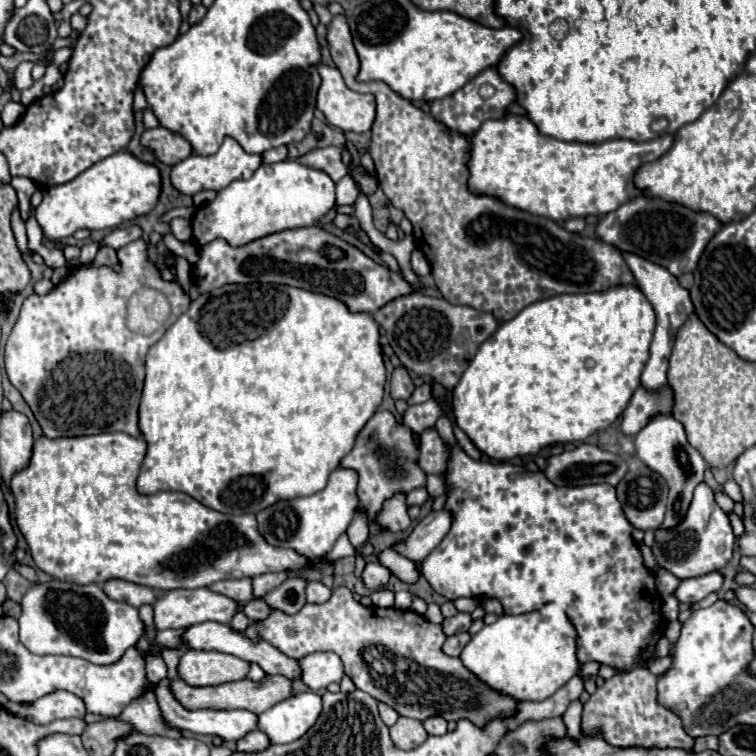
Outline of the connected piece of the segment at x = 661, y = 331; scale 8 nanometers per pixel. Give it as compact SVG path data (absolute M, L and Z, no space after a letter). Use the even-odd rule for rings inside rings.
M622 252L622 254L624 254L624 260L626 260L628 268L632 270L634 278L636 278L636 284L640 286L640 290L644 292L644 296L648 298L648 302L652 304L652 308L656 312L654 340L650 344L650 358L648 358L646 368L642 372L642 386L648 388L648 390L658 390L660 386L664 386L668 382L666 380L666 370L668 370L668 358L670 358L670 352L672 352L672 342L674 342L676 330L684 324L688 314L694 312L694 306L692 306L688 290L684 290L678 284L676 276L672 276L668 270L664 270L662 266L656 266L654 262L648 262L648 260L644 260L636 254L628 254L628 252Z

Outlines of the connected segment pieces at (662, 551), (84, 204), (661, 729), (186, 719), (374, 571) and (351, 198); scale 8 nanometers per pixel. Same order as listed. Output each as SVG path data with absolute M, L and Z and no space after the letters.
M702 482L694 490L694 498L684 516L684 522L680 522L680 526L674 526L674 528L654 530L652 554L658 566L668 570L676 578L684 580L684 578L704 576L704 574L722 570L732 558L734 542L736 542L736 536L732 534L732 526L726 512L722 512L722 508L716 504L712 488Z
M128 150L116 152L86 172L76 176L74 180L52 186L44 190L44 200L36 208L36 220L42 226L42 232L50 240L60 240L72 236L76 230L104 230L116 228L128 220L146 216L158 204L158 196L162 190L160 170L154 164L138 160Z
M636 666L628 674L616 674L608 678L598 690L584 702L580 728L588 736L600 734L610 746L616 748L682 748L692 752L694 740L684 732L676 714L662 708L656 702L658 676L646 666Z
M162 680L156 686L156 696L158 696L158 704L160 704L164 720L178 726L180 730L208 734L208 736L220 736L222 740L230 740L230 742L238 742L248 732L258 730L258 716L248 710L186 710L184 706L178 704L174 694L168 690L168 680Z
M368 560L360 578L368 590L380 590L388 584L390 570L386 566L382 566L378 560Z
M350 172L336 184L336 206L352 206L358 198L358 188Z

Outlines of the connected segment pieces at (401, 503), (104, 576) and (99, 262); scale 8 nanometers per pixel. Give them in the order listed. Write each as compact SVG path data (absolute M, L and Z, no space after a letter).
M394 494L384 500L380 514L376 514L374 522L388 532L402 532L410 526L410 516L406 512L406 494Z
M104 432L104 434L96 434L96 436L80 436L80 438L58 438L58 440L48 440L46 436L38 438L34 442L34 454L30 460L30 466L22 472L18 472L12 478L12 494L16 498L16 518L18 518L18 528L24 534L32 558L36 562L36 566L50 574L52 578L58 580L66 580L66 582L76 582L76 584L102 584L110 578L120 578L120 580L128 580L140 586L148 586L152 590L174 590L174 588L200 588L200 586L210 586L212 582L218 580L226 580L226 578L252 578L264 572L282 572L282 570L300 570L306 566L306 558L296 554L294 550L288 548L276 548L270 546L262 534L258 532L258 522L254 514L222 514L216 512L212 508L206 508L204 504L200 504L198 500L190 498L184 492L158 492L154 496L142 496L136 490L136 480L134 480L134 470L140 470L140 464L144 460L146 454L146 440L144 438L132 438L124 432Z
M102 248L98 252L98 256L92 260L92 266L110 266L112 270L120 270L120 262L118 256L112 248Z

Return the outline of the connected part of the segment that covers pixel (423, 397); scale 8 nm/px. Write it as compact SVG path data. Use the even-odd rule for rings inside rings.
M422 384L422 386L418 386L414 390L414 394L410 398L410 404L422 404L422 402L426 402L430 398L432 398L432 386L430 384Z

